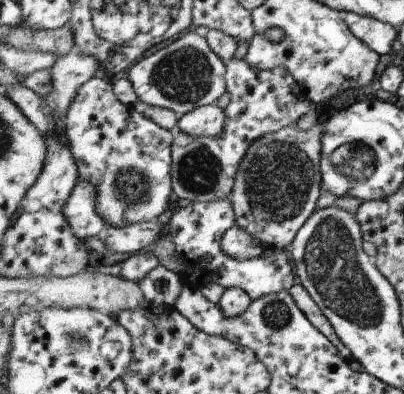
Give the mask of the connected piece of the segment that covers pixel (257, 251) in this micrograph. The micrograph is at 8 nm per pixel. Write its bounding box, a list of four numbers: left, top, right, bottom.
[222,224,267,261]

